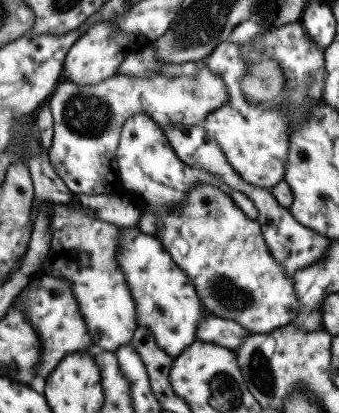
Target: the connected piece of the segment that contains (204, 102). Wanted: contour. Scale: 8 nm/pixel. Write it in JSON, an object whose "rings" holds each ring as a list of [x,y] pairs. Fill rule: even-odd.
{"rings":[[[206,58],[195,62],[197,71],[194,76],[166,77],[155,73],[155,75],[146,77],[134,77],[117,72],[112,77],[107,77],[94,85],[76,85],[65,79],[57,82],[55,90],[45,102],[52,116],[52,138],[48,148],[48,157],[54,173],[76,198],[84,199],[89,195],[113,192],[112,184],[119,180],[115,158],[116,148],[122,124],[129,117],[144,113],[161,129],[167,125],[188,127],[200,124],[207,113],[214,111],[227,100],[224,82],[217,73],[212,73],[203,64]]]}

